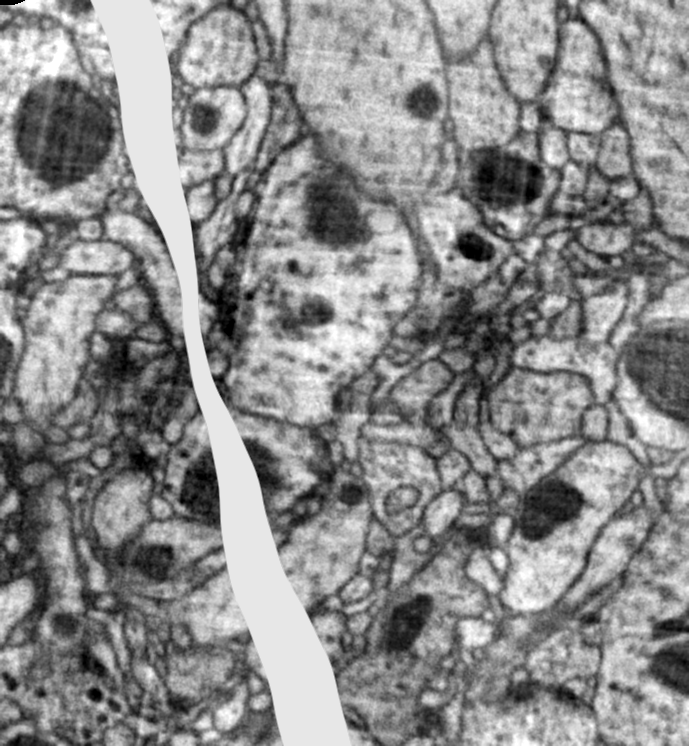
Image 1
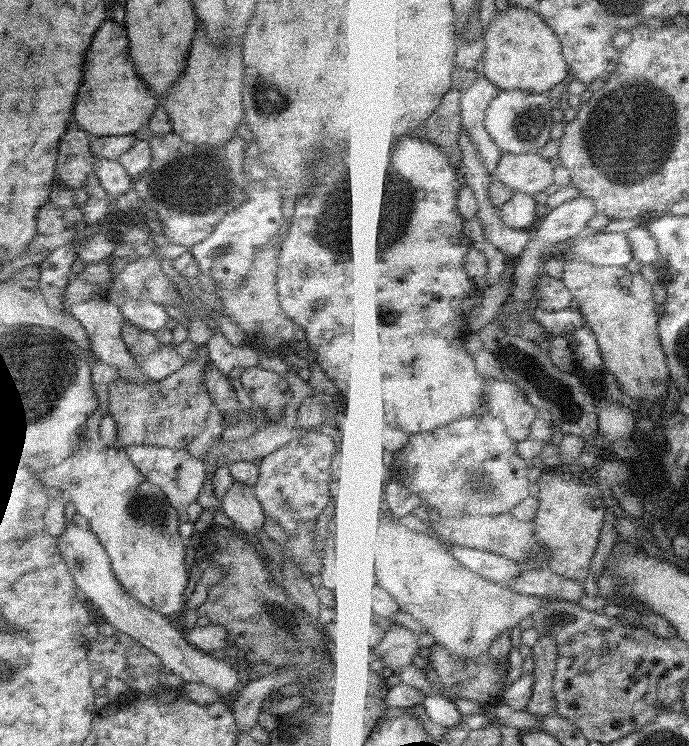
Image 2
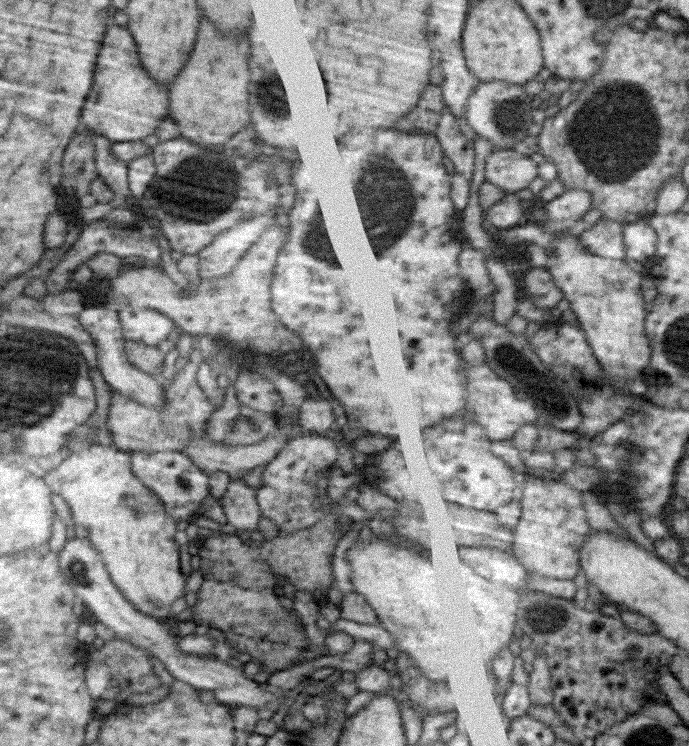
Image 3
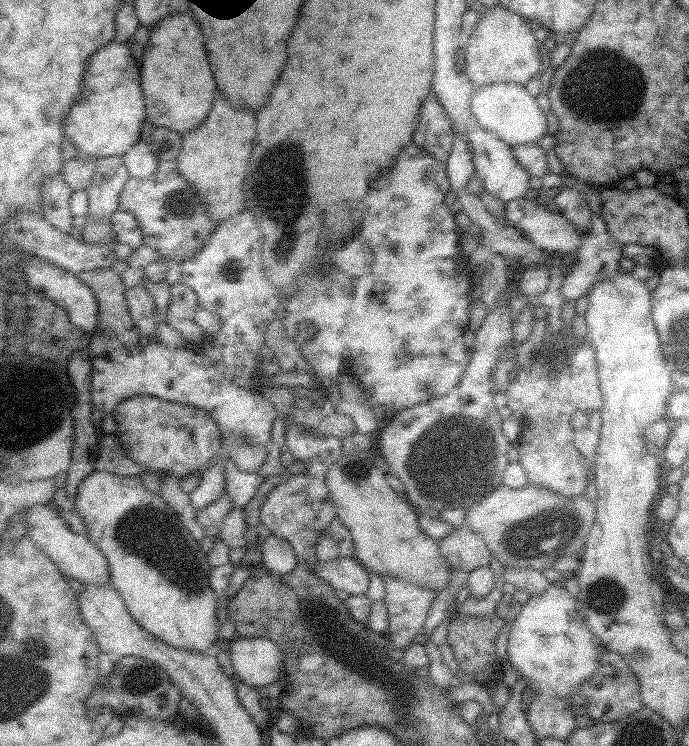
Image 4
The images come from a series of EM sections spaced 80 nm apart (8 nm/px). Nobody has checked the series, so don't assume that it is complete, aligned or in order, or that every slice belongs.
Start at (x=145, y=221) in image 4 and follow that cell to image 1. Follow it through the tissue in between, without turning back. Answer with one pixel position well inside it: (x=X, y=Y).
(x=513, y=187)

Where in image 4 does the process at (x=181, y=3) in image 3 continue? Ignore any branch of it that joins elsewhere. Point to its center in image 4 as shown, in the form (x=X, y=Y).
(x=178, y=87)

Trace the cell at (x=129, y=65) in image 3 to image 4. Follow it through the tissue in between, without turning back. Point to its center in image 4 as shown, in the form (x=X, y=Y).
(x=106, y=122)

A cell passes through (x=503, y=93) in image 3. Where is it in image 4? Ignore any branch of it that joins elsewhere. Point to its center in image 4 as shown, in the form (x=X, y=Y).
(x=506, y=109)

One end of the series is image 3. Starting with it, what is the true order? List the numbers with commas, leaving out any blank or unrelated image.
3, 2, 1, 4

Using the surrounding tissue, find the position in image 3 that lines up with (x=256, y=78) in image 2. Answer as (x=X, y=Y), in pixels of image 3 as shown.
(x=260, y=85)

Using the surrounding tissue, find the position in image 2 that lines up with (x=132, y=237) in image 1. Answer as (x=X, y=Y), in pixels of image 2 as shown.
(x=556, y=232)

